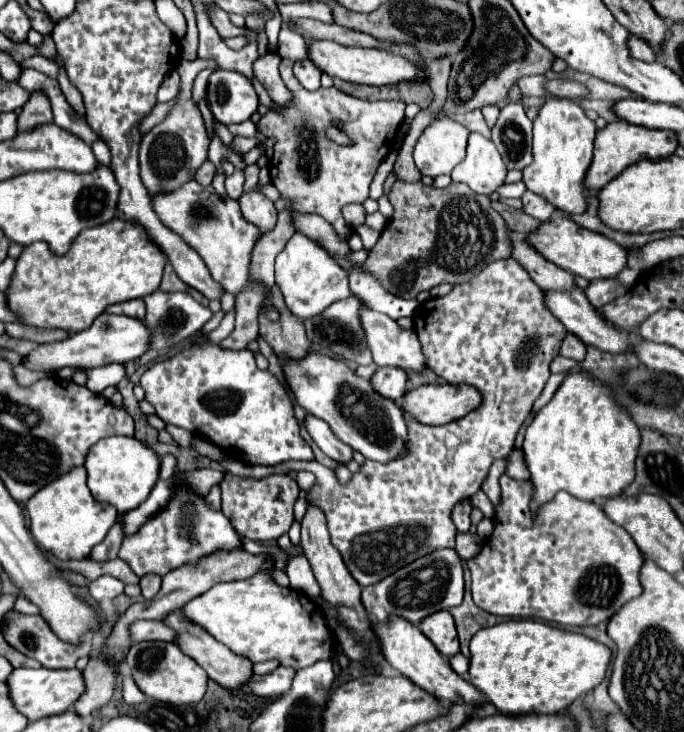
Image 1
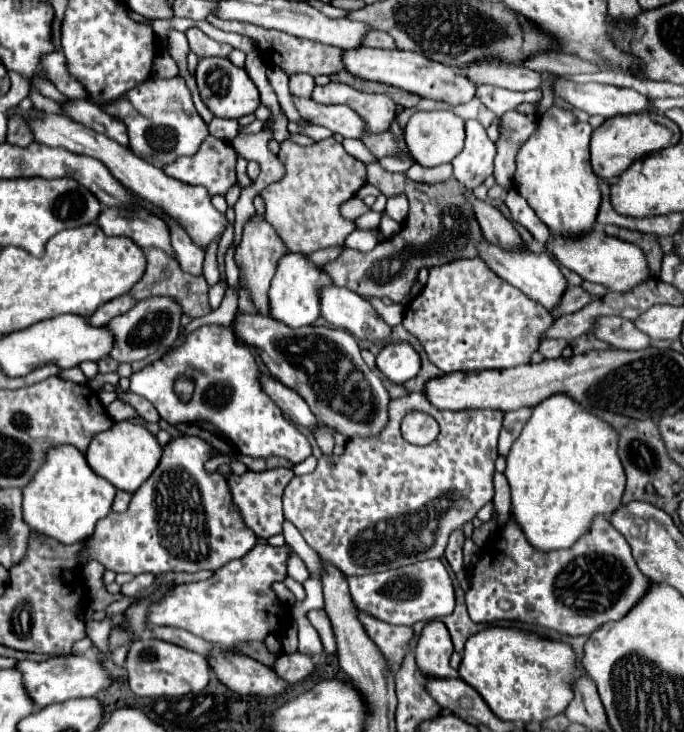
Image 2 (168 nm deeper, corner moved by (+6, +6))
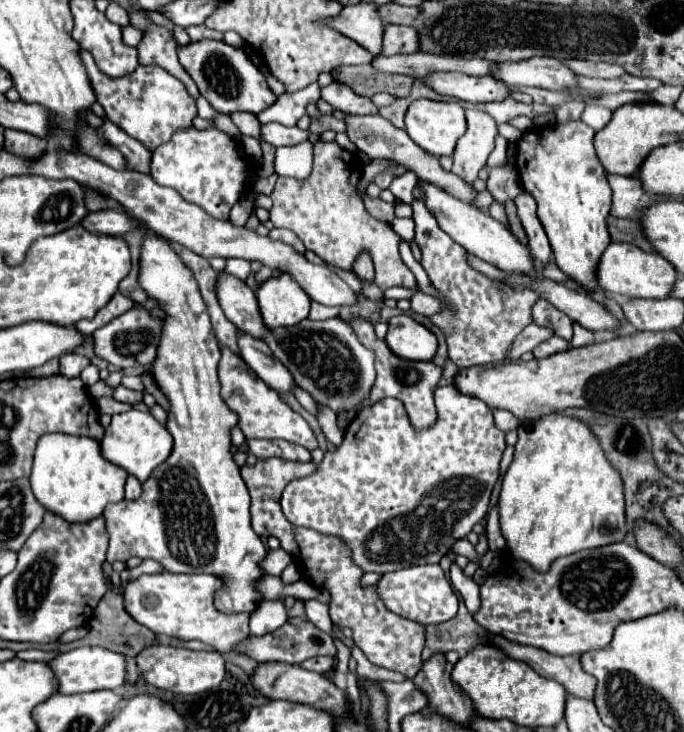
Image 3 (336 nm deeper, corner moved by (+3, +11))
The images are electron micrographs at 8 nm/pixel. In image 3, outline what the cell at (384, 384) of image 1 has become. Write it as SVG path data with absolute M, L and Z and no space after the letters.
M407 315L389 321L387 345L403 361L431 361L437 351L437 337Z

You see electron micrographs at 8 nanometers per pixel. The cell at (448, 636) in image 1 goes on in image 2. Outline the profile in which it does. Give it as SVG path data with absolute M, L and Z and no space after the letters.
M432 620L422 630L416 646L416 666L424 678L458 678L450 668L450 654L454 652L450 634L440 620Z

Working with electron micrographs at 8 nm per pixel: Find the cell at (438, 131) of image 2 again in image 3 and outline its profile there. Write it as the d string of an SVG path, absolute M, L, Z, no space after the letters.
M417 99L409 105L405 115L405 129L409 137L427 153L435 157L453 155L453 149L459 141L459 137L465 133L465 111L455 101L431 101L431 99Z

